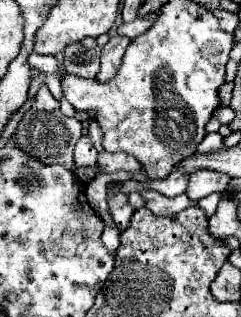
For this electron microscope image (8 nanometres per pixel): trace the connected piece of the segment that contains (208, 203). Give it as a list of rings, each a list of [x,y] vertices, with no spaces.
[[[210,194],[208,198],[202,198],[198,202],[198,208],[202,208],[206,212],[206,216],[210,218],[216,212],[216,208],[218,208],[218,204],[220,204],[222,198],[224,198],[224,194]]]

